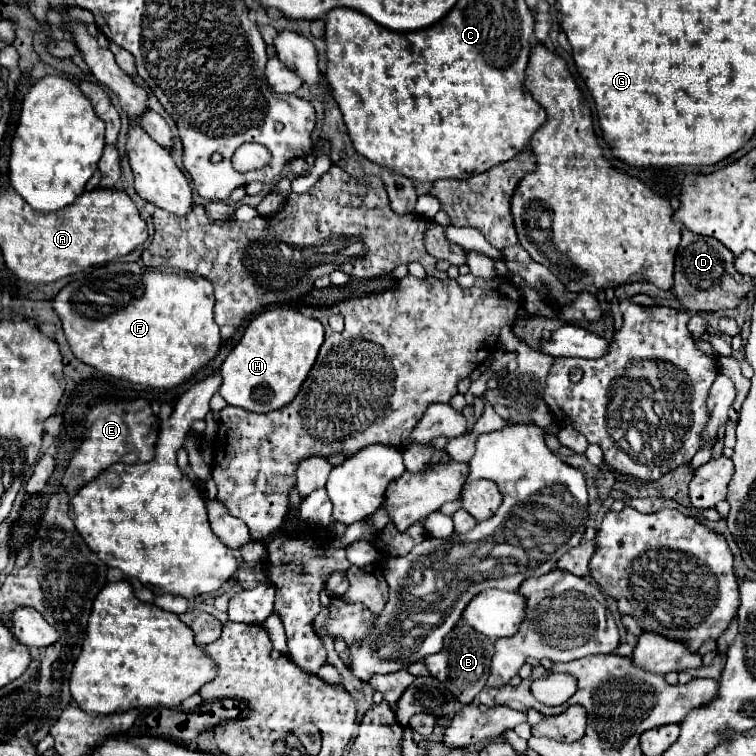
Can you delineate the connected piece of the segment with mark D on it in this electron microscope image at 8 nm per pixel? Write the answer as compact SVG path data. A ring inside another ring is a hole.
M683 229L681 245L675 257L675 283L671 289L681 307L687 311L721 311L737 307L739 301L751 291L753 279L749 275L739 275L733 261L735 255L717 239Z

